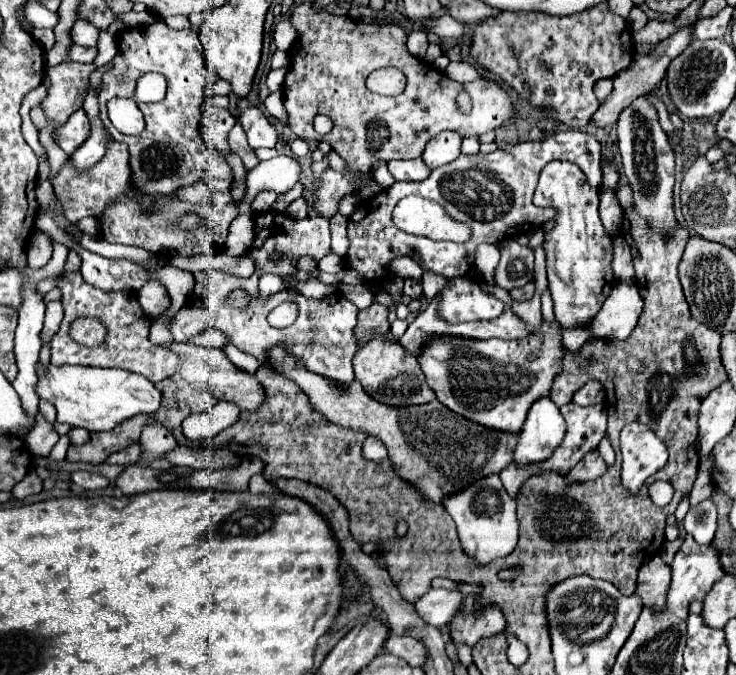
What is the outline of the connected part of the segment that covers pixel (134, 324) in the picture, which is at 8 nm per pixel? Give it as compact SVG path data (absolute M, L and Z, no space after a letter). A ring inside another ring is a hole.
M65 272L57 278L55 284L61 290L61 302L65 308L65 318L61 324L59 334L53 338L53 350L51 350L51 360L55 366L99 366L99 368L123 368L123 370L133 370L137 374L143 374L151 382L161 382L169 378L177 364L179 356L171 354L171 350L155 346L149 342L149 326L151 320L143 314L137 294L133 290L119 290L119 292L103 292L87 282L83 282L83 276L79 272ZM81 316L93 316L99 318L107 330L103 344L95 348L87 348L79 342L75 342L69 336L69 326L73 320Z

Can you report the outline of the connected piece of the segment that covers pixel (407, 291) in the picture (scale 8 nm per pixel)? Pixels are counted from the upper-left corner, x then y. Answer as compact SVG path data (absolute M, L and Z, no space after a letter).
M405 280L405 288L403 288L403 294L411 300L419 300L423 296L423 288L419 282L415 280Z

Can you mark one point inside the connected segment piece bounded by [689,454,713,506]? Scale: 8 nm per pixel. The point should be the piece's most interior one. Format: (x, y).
(702, 490)

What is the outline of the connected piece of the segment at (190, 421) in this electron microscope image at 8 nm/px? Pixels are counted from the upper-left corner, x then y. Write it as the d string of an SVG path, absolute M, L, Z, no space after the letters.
M217 402L203 414L191 414L183 420L183 434L187 440L211 440L221 430L239 420L239 410L233 404Z

